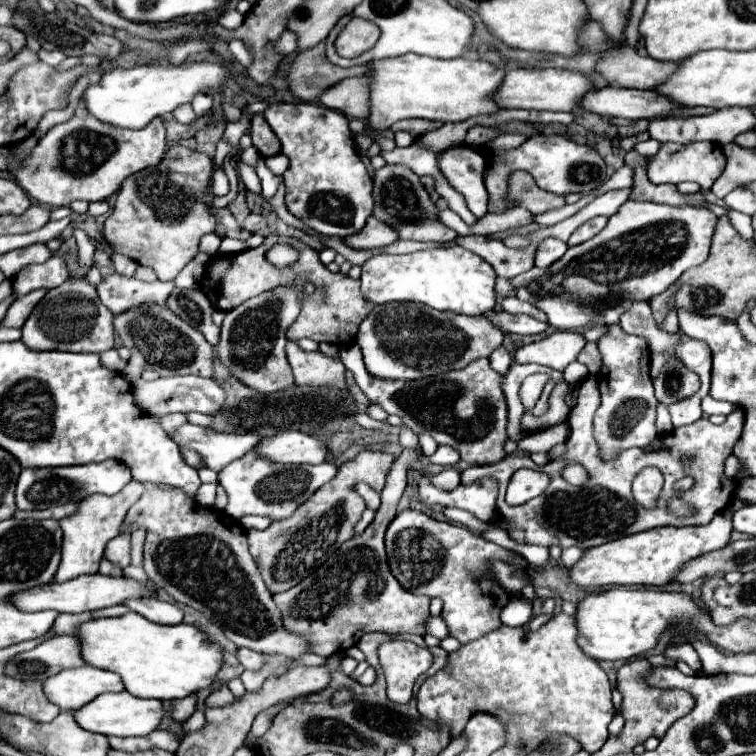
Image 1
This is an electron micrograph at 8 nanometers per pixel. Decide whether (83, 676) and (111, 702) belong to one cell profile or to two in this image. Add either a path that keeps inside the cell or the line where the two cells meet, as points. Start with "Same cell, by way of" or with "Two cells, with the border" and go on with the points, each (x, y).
Two cells, with the border (73, 712), (85, 707), (90, 701), (97, 699), (98, 695), (106, 694), (107, 692), (119, 693), (125, 690)

